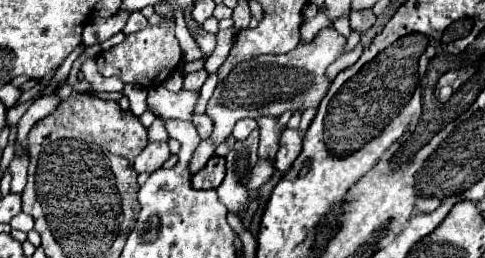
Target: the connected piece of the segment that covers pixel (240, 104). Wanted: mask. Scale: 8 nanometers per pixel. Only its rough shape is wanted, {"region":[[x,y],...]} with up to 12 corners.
{"region":[[320,30],[292,52],[236,66],[208,100],[200,172],[240,118],[316,108],[346,38]]}

